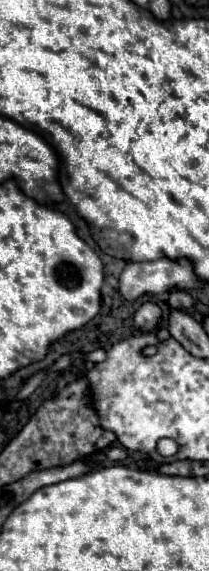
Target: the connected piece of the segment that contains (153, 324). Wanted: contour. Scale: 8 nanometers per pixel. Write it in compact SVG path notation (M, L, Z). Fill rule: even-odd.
M144 303L136 313L134 313L134 325L140 331L154 331L160 323L160 307L154 303Z

